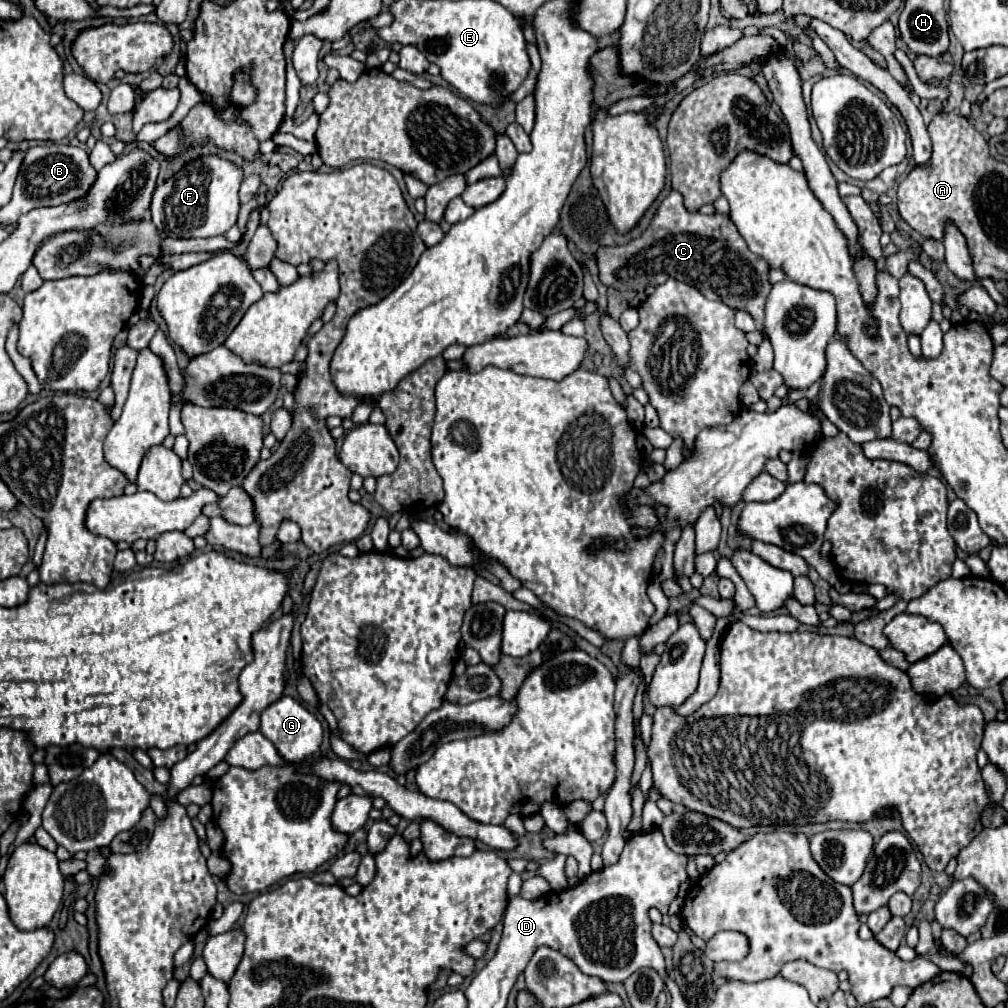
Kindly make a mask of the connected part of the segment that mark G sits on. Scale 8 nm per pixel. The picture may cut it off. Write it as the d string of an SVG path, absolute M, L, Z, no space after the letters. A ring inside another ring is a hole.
M281 697L277 703L271 703L263 713L261 713L261 729L259 729L269 741L273 741L273 745L277 747L279 755L287 761L287 763L299 763L305 757L313 755L319 751L321 739L323 739L323 729L319 719L309 713L299 701L295 701L293 697Z

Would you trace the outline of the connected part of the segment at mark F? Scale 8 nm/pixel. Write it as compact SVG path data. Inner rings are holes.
M201 155L185 163L173 177L157 185L151 201L151 219L167 237L217 237L229 231L239 217L239 187L243 167L219 155Z

